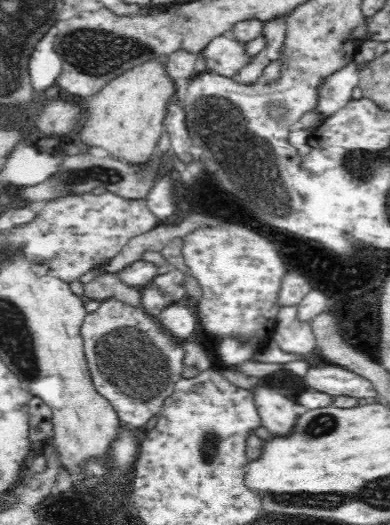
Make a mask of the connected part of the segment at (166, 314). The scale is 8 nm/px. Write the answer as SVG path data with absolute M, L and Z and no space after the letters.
M189 299L168 304L160 311L158 320L164 329L168 330L168 333L176 335L176 338L182 341L190 340L198 324L192 301Z

